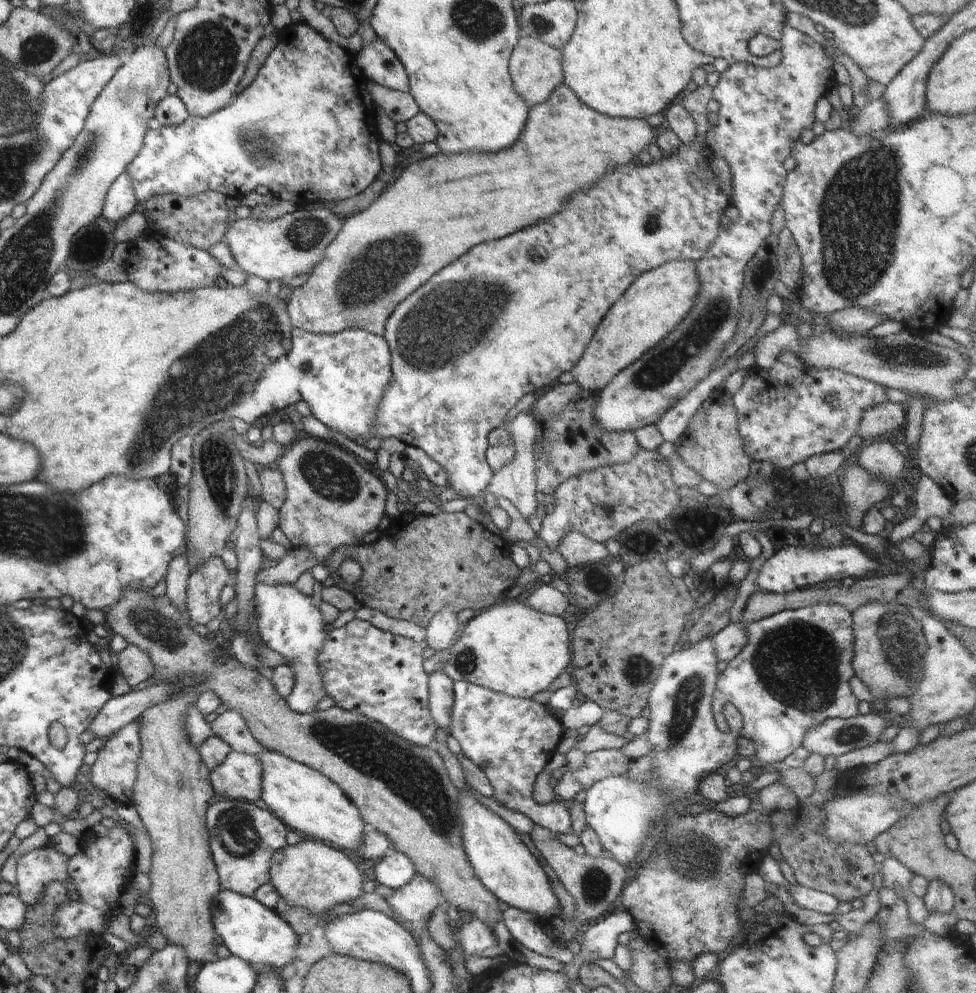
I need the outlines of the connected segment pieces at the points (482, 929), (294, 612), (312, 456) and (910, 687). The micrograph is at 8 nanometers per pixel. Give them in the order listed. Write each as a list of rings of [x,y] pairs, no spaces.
[[[480,919],[460,923],[457,945],[465,950],[465,962],[472,955],[494,958],[502,954],[498,947],[497,936],[492,927]]]
[[[256,583],[254,594],[259,638],[264,645],[287,660],[286,665],[294,675],[294,686],[286,698],[288,706],[299,713],[311,713],[328,695],[323,687],[317,660],[327,639],[328,624],[320,609],[312,602],[312,597],[303,594],[294,583]]]
[[[304,435],[299,441],[286,446],[275,467],[283,474],[287,492],[284,504],[279,508],[278,527],[294,545],[308,546],[319,564],[323,564],[335,548],[356,543],[354,539],[362,540],[364,534],[378,528],[380,518],[385,514],[388,490],[380,476],[346,448]]]
[[[897,601],[889,603],[871,602],[857,608],[851,613],[853,620],[853,633],[855,634],[855,645],[852,666],[855,675],[864,682],[868,690],[872,693],[877,705],[896,696],[910,697],[915,691],[916,684],[923,677],[923,658],[927,651],[927,640],[923,633],[923,624],[914,616],[910,615],[910,610],[906,605]]]

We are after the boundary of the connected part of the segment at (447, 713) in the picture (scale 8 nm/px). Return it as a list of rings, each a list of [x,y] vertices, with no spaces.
[[[435,671],[428,675],[429,711],[438,729],[451,736],[454,681],[445,671]]]

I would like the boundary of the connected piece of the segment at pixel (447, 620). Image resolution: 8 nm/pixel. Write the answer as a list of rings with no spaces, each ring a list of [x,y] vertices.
[[[451,609],[438,611],[426,626],[428,646],[436,651],[447,648],[456,641],[458,627],[455,612],[452,612]]]

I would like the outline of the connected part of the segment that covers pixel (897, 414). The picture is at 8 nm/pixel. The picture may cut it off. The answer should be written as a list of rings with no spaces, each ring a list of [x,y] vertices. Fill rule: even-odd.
[[[884,399],[862,411],[855,434],[863,443],[881,440],[884,434],[904,427],[906,413],[905,404]]]

